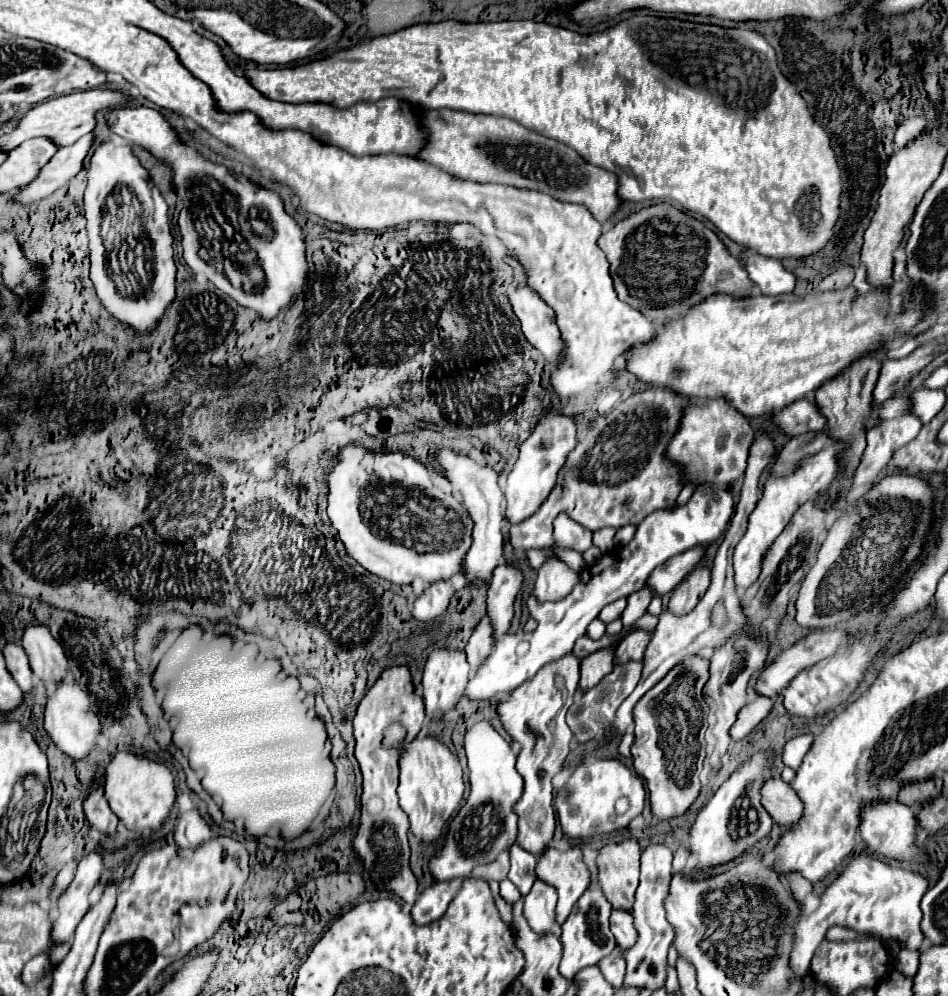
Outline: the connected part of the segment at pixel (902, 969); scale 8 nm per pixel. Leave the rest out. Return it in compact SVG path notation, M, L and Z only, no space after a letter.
M903 947L895 959L895 965L897 965L899 973L913 977L917 973L917 967L919 967L919 951L909 951Z

